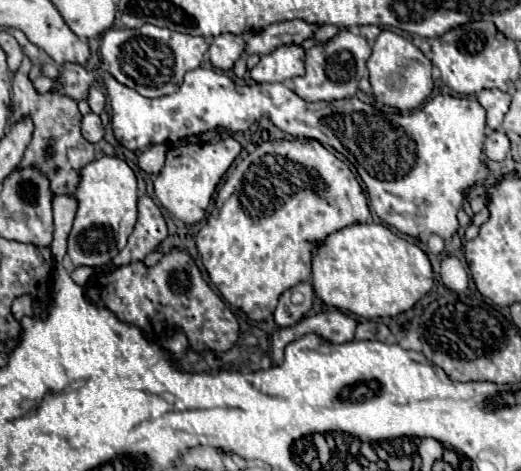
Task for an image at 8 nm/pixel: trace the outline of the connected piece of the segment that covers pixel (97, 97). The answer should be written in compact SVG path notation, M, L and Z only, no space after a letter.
M94 86L94 88L90 90L90 94L88 94L88 104L90 104L90 108L92 108L94 114L100 114L100 112L104 110L106 96L104 96L104 92L102 92L98 86Z

